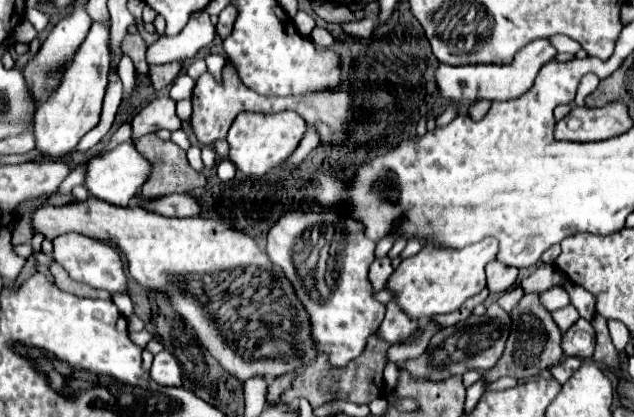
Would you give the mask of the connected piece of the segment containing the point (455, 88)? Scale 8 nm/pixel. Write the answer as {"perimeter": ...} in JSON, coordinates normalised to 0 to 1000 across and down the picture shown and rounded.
{"perimeter":[[[845,94],[836,108],[823,113],[811,132],[811,146],[804,146],[804,151],[792,151],[792,156],[760,156],[757,151],[757,156],[732,156],[732,161],[694,156],[691,175],[688,175],[688,199],[697,218],[697,228],[707,233],[710,242],[716,242],[719,252],[726,252],[729,261],[735,261],[748,237],[757,237],[757,233],[773,237],[773,242],[779,242],[779,237],[785,237],[785,242],[789,237],[814,237],[839,209],[852,161],[861,146],[874,141],[874,132],[879,129],[874,118],[861,115],[871,115],[866,94]]]}

